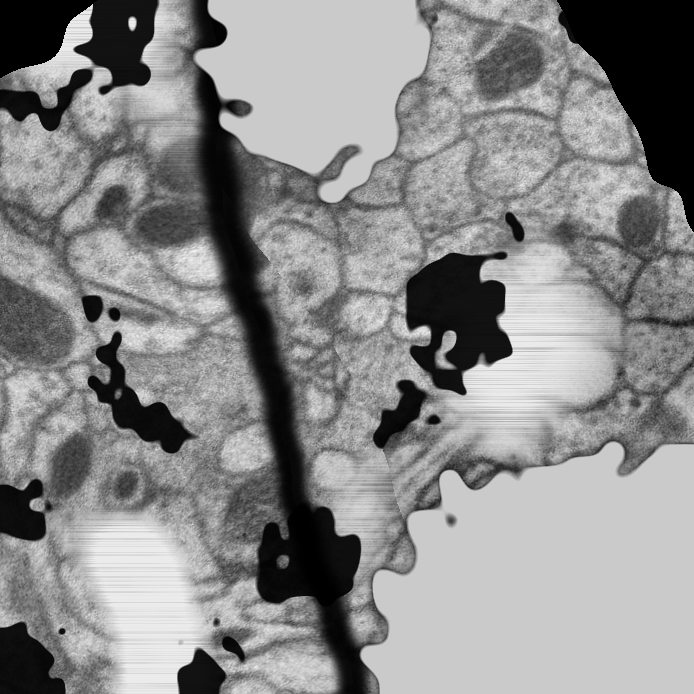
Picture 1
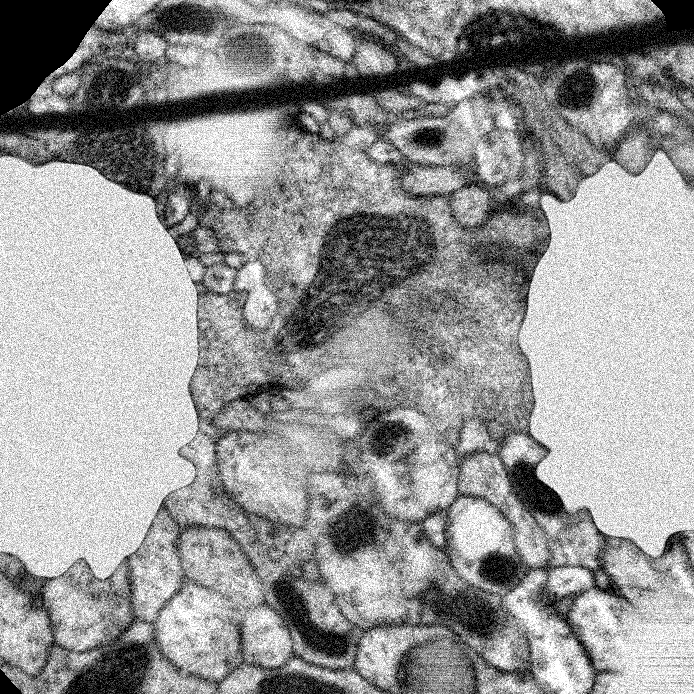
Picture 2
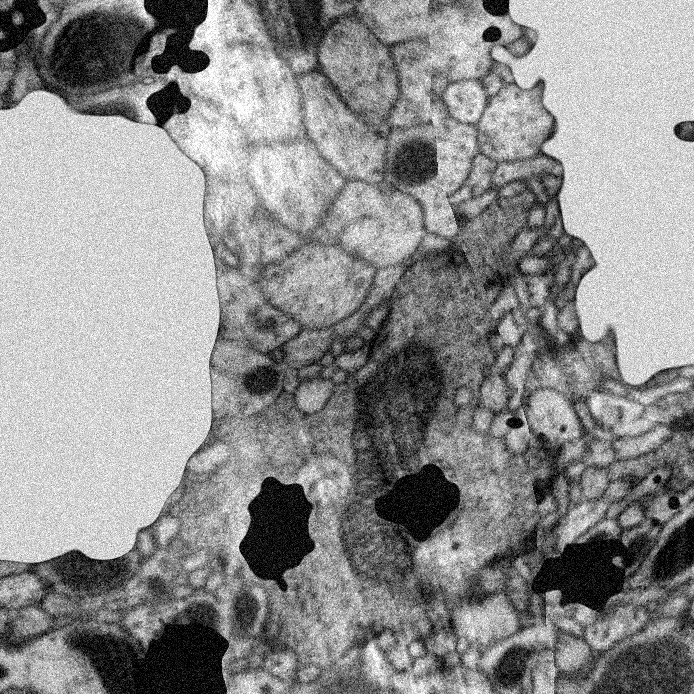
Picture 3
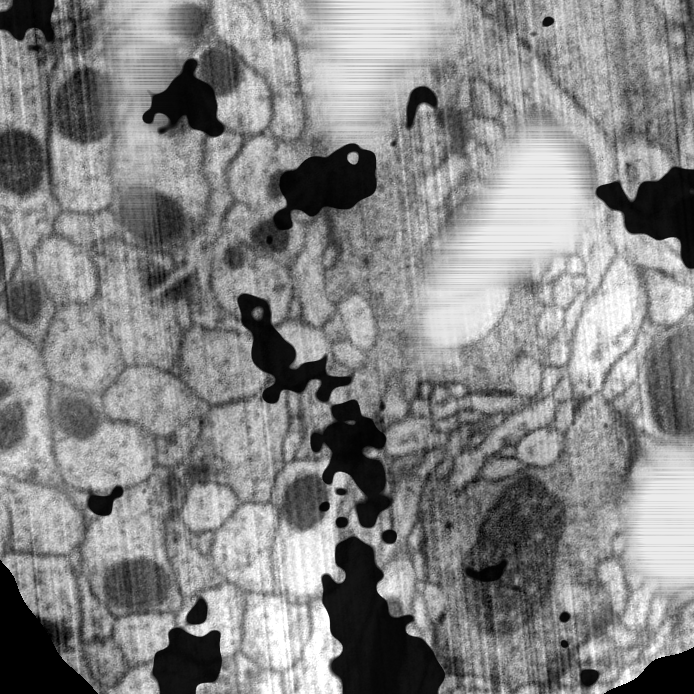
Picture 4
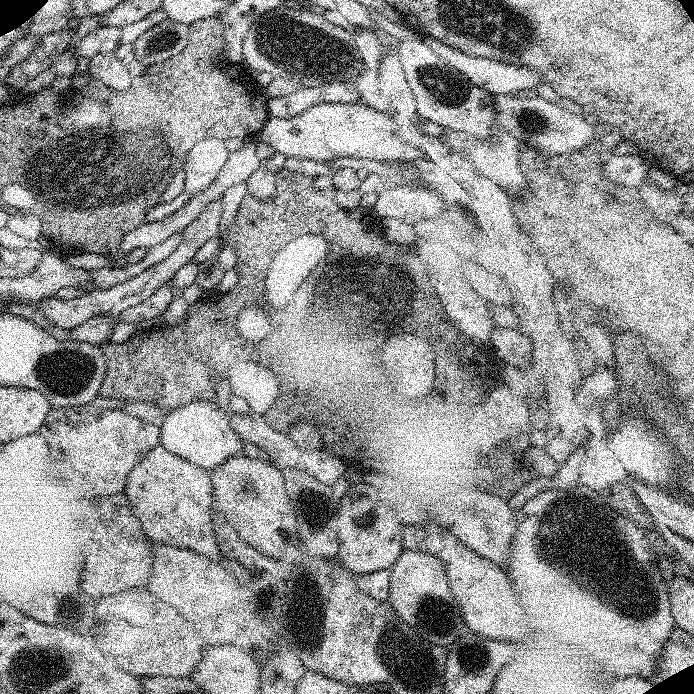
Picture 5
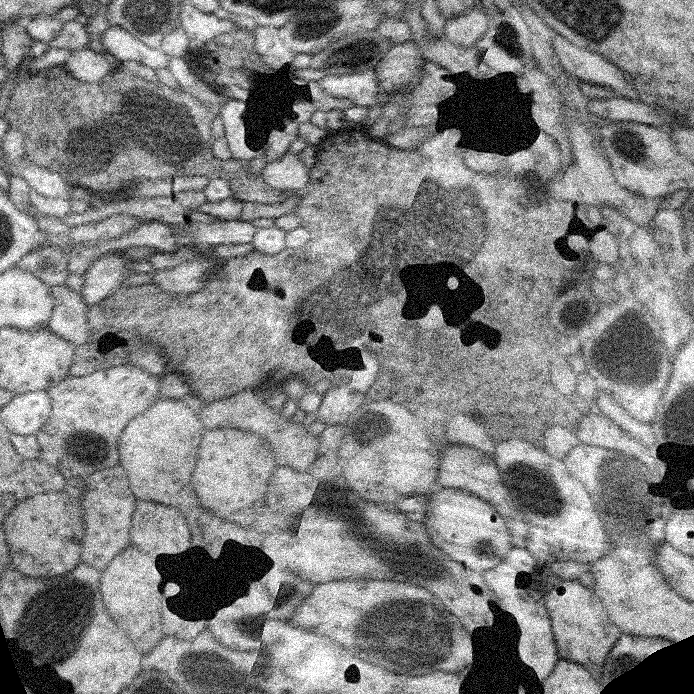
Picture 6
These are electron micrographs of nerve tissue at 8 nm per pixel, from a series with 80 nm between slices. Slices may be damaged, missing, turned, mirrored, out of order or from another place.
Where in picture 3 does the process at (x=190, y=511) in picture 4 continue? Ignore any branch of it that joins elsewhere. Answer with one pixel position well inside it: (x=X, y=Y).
(x=466, y=100)

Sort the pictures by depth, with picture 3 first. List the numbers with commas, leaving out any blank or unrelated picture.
3, 6, 2, 1, 5, 4

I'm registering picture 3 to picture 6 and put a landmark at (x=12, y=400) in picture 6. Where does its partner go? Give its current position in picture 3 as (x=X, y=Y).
(x=481, y=95)

